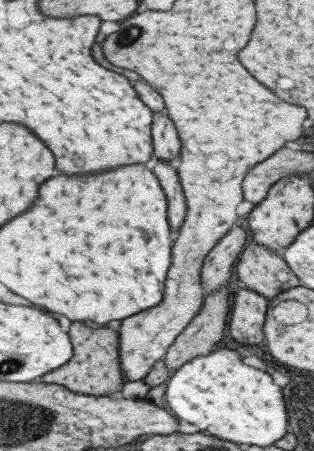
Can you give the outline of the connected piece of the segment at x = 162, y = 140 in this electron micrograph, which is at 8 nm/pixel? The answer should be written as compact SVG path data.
M154 112L152 114L151 134L154 156L158 158L158 161L172 164L180 152L180 144L178 144L176 130L174 130L172 122L164 114Z

